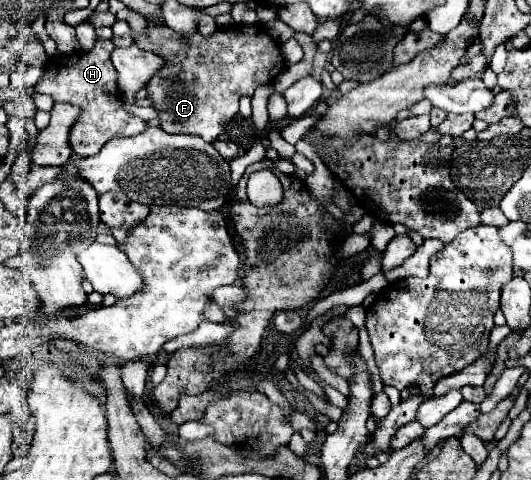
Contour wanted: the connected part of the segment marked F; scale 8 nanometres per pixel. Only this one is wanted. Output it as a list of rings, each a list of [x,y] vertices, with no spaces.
[[[147,23],[145,33],[135,33],[133,37],[137,47],[149,49],[165,59],[165,65],[149,79],[145,89],[149,93],[147,99],[153,103],[153,109],[157,111],[159,127],[167,133],[193,133],[201,135],[205,141],[217,139],[227,131],[231,119],[237,115],[239,97],[251,97],[257,87],[267,85],[283,71],[283,57],[279,45],[275,43],[273,47],[273,39],[259,25],[229,25],[223,29],[217,27],[213,35],[205,37],[199,31],[183,35],[161,23]]]

